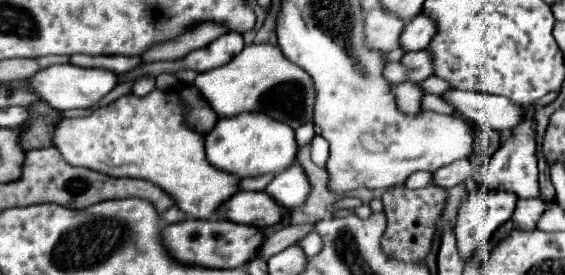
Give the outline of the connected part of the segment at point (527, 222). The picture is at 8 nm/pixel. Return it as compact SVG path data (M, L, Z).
M517 200L515 212L513 212L513 228L517 230L535 230L537 220L543 214L543 200Z

